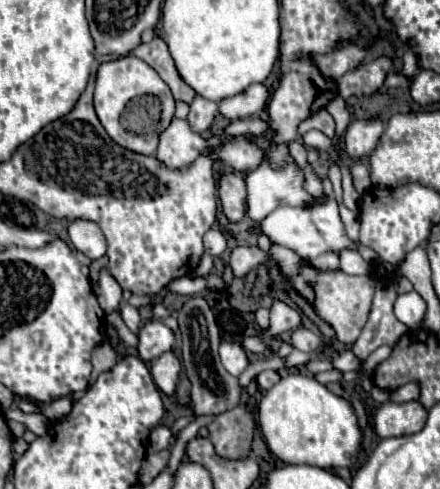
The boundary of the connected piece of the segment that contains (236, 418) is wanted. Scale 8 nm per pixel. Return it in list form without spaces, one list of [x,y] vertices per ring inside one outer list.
[[[242,394],[242,404],[230,412],[214,416],[208,424],[208,440],[214,444],[214,450],[220,458],[244,460],[252,456],[252,438],[254,438],[254,418],[246,410],[248,394]]]

